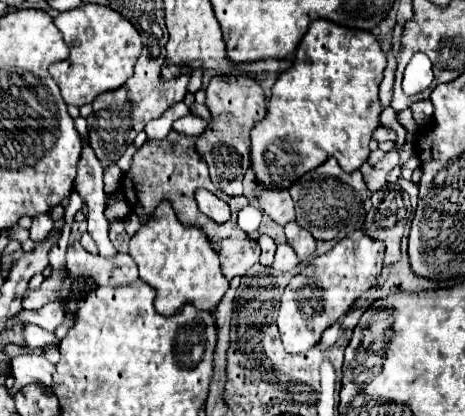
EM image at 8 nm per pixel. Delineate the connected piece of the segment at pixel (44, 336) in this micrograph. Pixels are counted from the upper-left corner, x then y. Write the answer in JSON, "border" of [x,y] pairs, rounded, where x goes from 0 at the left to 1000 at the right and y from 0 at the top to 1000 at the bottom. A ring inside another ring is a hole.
{"border":[[[52,779],[52,808],[56,808],[56,827],[65,837],[108,832],[108,837],[125,841],[125,832],[129,832],[129,817],[116,808],[116,798],[90,793],[86,784],[73,784],[73,779]]]}

